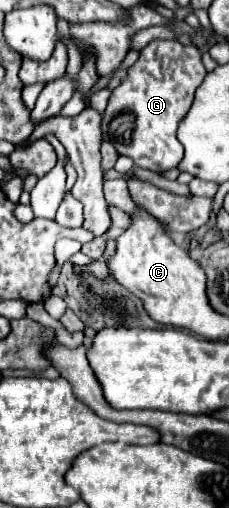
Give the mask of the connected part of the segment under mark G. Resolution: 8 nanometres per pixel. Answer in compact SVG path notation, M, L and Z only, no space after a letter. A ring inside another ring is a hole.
M154 39L142 51L138 61L128 67L126 79L112 89L102 115L102 139L112 143L118 153L128 155L142 169L168 171L182 161L184 147L176 139L180 119L188 113L194 91L206 77L200 61L202 53L194 45L182 45L176 39Z

